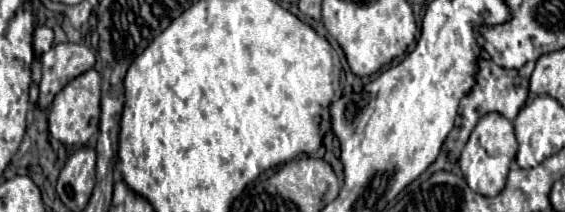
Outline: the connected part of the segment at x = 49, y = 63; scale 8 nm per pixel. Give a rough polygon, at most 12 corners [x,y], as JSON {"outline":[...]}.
{"outline":[[63,42],[43,54],[37,106],[49,110],[67,82],[95,66],[85,44]]}

